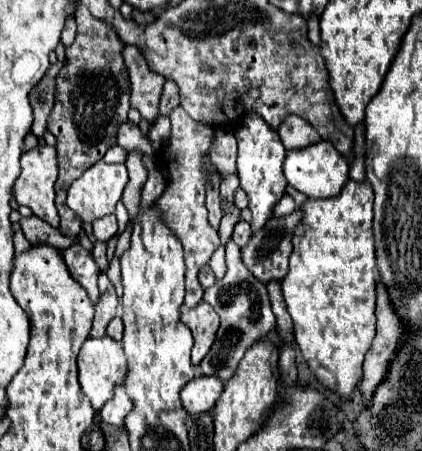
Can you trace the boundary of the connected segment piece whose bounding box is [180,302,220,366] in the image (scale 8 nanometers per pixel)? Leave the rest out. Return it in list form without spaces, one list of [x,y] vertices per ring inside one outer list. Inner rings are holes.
[[[200,302],[198,306],[194,306],[190,310],[184,310],[180,318],[192,330],[192,336],[194,336],[192,364],[198,366],[202,362],[202,358],[208,354],[208,350],[210,350],[210,346],[216,338],[220,318],[212,310],[212,306],[208,306],[208,302]]]

